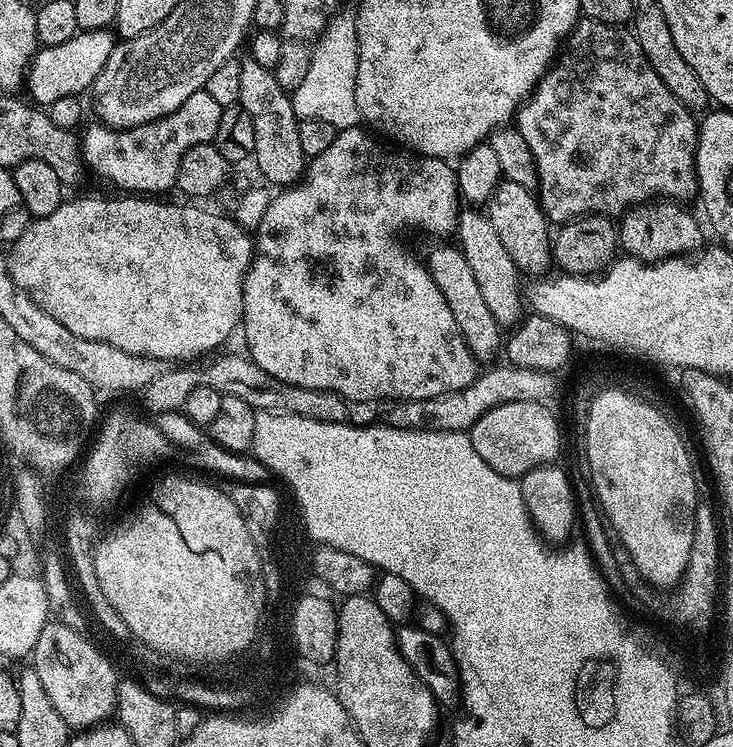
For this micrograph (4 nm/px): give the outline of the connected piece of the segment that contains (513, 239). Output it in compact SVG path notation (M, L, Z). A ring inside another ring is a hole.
M501 179L488 199L486 215L494 230L498 230L498 238L502 238L502 246L506 246L506 254L510 254L517 269L524 271L525 268L528 272L536 272L532 274L540 274L547 269L544 267L552 260L550 221L541 211L533 189Z

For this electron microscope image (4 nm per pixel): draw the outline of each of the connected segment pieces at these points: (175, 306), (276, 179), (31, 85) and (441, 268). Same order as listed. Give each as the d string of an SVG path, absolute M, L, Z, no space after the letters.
M112 194L116 196L80 196L77 200L65 199L54 211L45 216L37 216L28 228L16 240L11 241L7 249L10 278L31 296L34 303L42 306L46 314L58 318L66 330L74 330L76 336L90 337L92 340L104 340L118 346L133 356L154 356L161 360L180 362L183 356L196 356L199 352L215 353L220 343L232 332L232 327L242 320L242 286L244 274L252 263L254 240L244 233L245 225L237 222L231 215L219 216L216 212L207 212L204 208L195 208L195 203L163 204L160 198L145 198L140 194Z
M250 58L239 61L238 90L239 107L250 114L254 122L254 150L252 156L260 167L260 172L269 180L269 185L288 186L301 175L306 164L304 144L300 141L300 123L292 109L292 97L289 89L278 82L273 69L262 66Z
M89 28L77 32L68 40L58 42L56 46L41 47L28 66L27 99L33 105L46 106L50 102L55 102L57 98L87 93L98 78L102 66L106 66L117 43L117 37L108 28Z
M440 242L437 248L432 248L428 252L428 260L426 259L426 267L430 278L434 278L434 286L438 286L438 290L442 290L442 298L446 298L446 306L450 306L450 314L454 314L454 322L458 326L458 330L462 334L462 338L466 342L466 346L470 350L470 354L477 358L483 356L492 356L496 351L501 351L502 336L500 340L501 325L496 323L494 314L490 314L489 308L486 306L485 300L482 299L482 293L478 287L478 282L474 279L474 274L470 270L466 258L459 250L455 243L444 244L448 242Z

